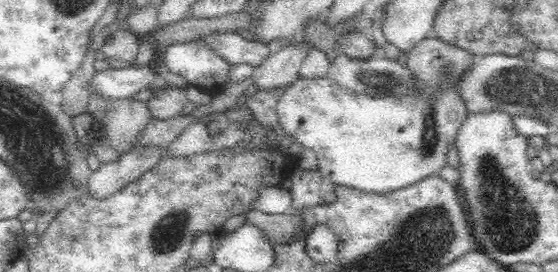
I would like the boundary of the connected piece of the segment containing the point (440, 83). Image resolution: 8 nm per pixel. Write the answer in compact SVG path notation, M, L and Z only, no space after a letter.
M435 36L423 37L417 44L414 44L411 49L405 52L405 70L409 73L409 86L406 88L405 92L399 92L399 94L391 94L383 97L369 97L363 94L350 93L332 81L329 81L326 77L319 78L304 78L299 75L297 78L293 79L293 82L289 82L285 87L281 89L281 94L279 94L279 100L276 104L276 114L277 122L279 122L279 127L283 130L286 136L291 136L297 142L300 142L305 147L309 147L319 155L319 170L318 173L322 178L327 178L331 180L336 185L349 188L357 188L363 192L379 193L385 194L398 189L403 189L412 186L416 182L429 178L429 176L439 175L441 170L445 166L449 165L449 150L456 147L457 136L467 121L469 111L469 103L467 102L467 97L465 97L463 86L466 79L470 76L472 71L475 69L478 57L474 56L465 47L449 41L445 41L444 38L439 38Z

